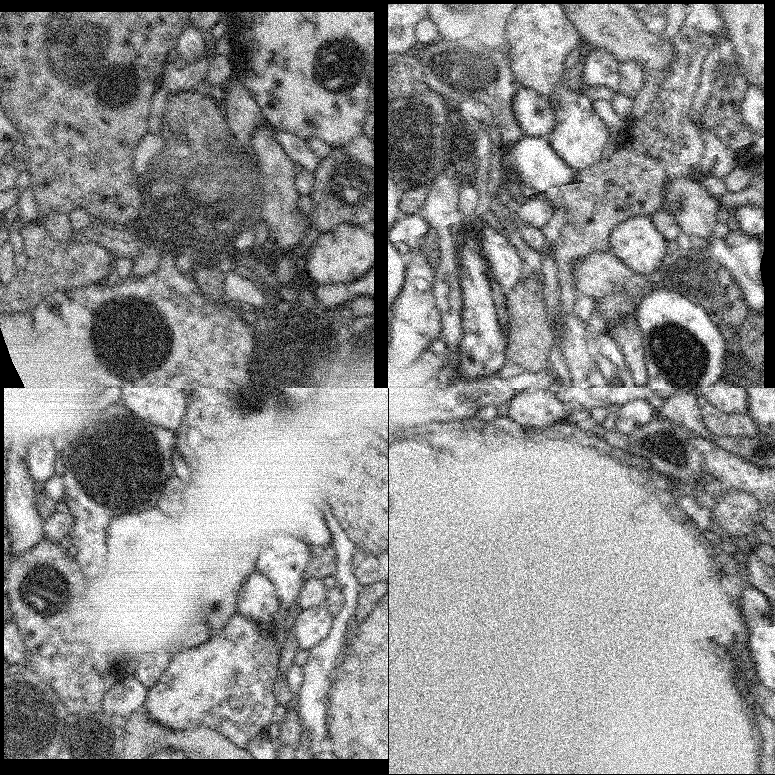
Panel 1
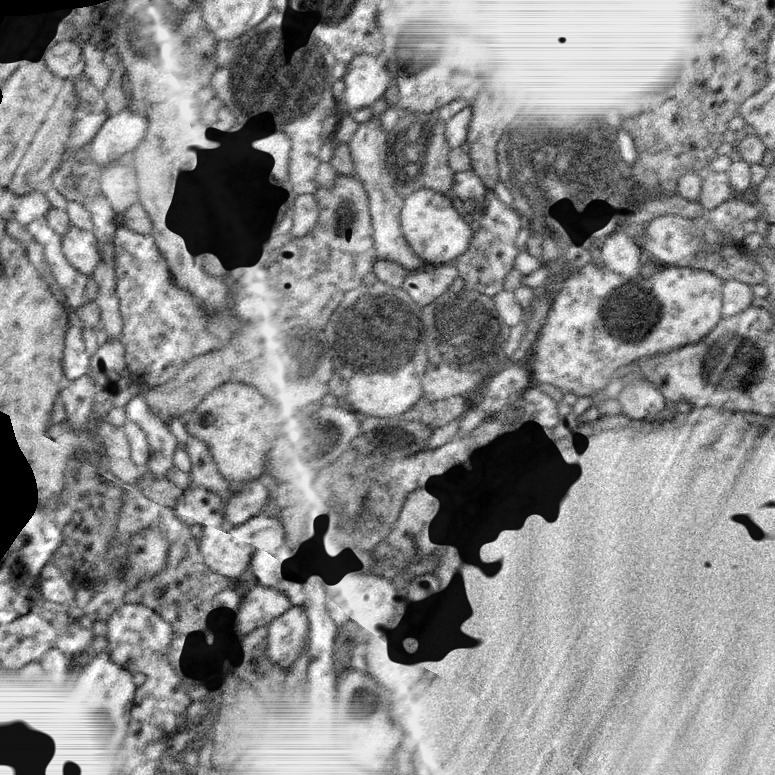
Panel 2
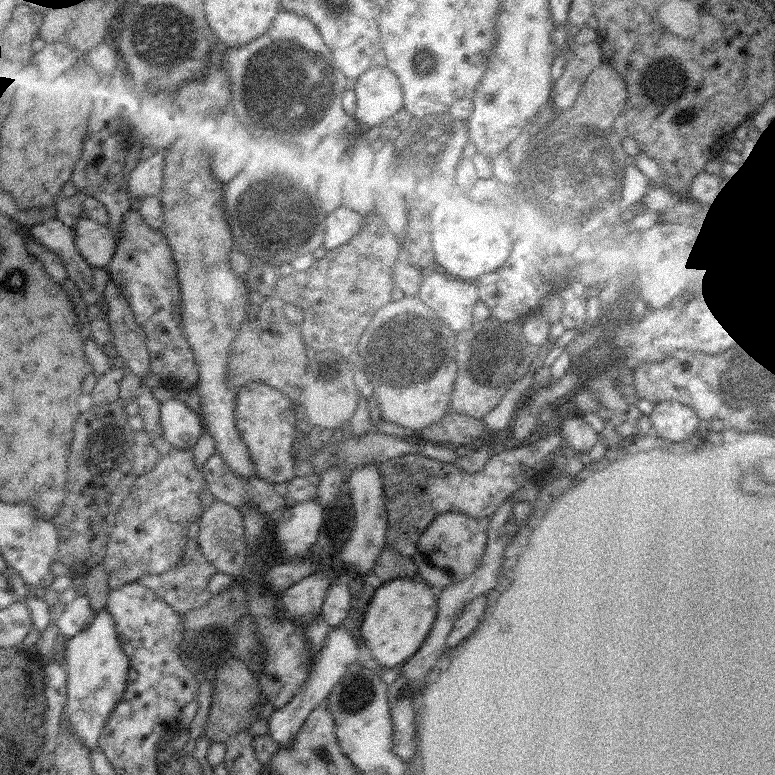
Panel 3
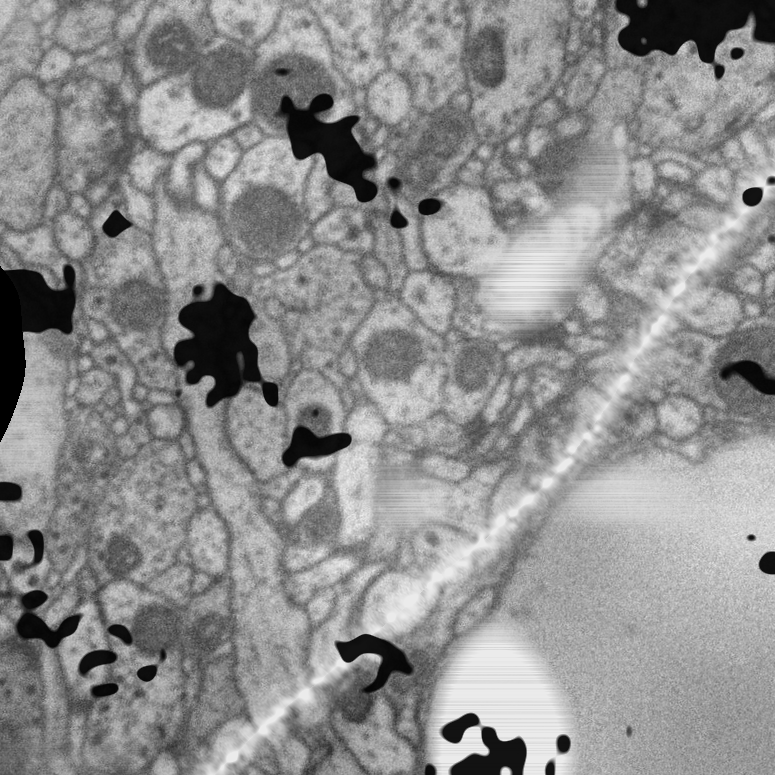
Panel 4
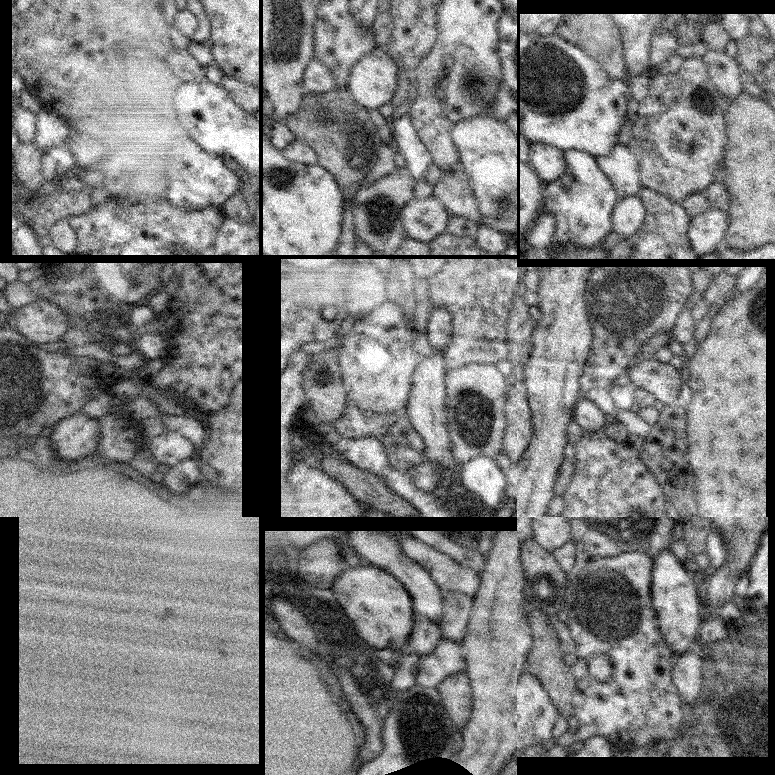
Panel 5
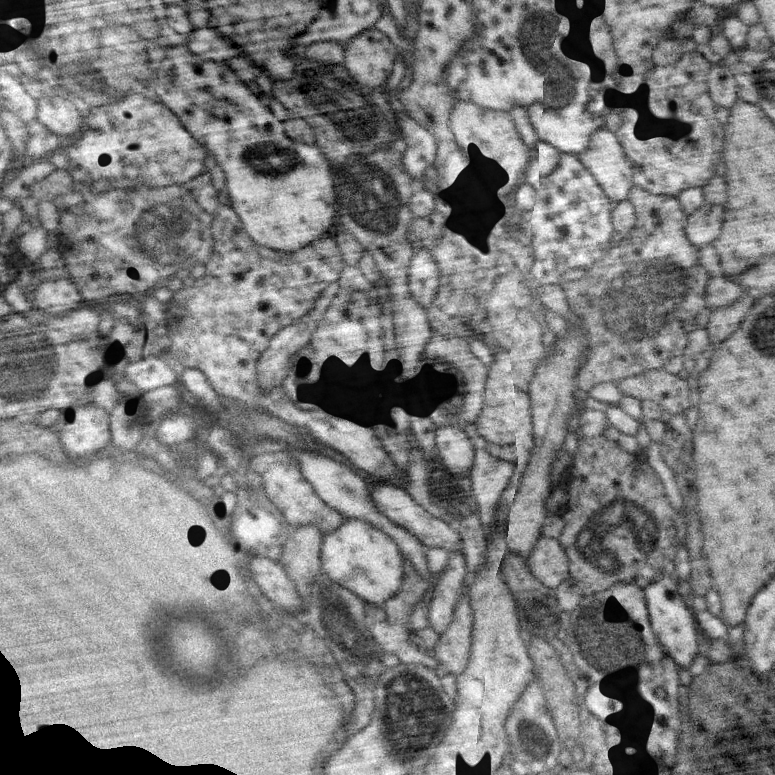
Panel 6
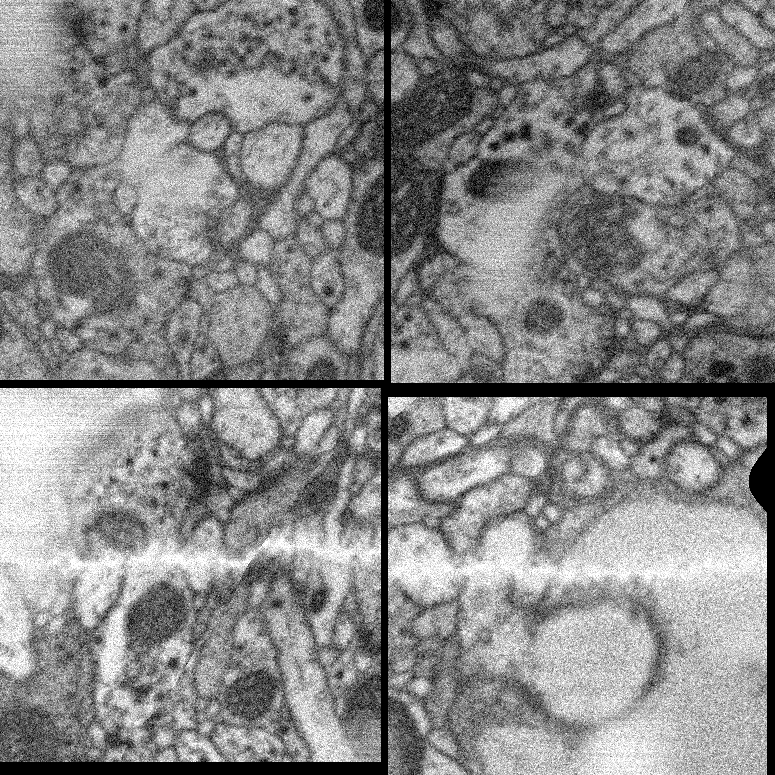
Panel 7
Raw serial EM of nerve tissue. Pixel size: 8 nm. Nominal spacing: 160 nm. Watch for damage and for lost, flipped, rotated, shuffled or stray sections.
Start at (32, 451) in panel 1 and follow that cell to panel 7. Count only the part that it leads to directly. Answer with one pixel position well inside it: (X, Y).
(397, 75)

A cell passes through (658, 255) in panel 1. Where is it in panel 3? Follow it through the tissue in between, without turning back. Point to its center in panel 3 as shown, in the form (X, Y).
(150, 631)

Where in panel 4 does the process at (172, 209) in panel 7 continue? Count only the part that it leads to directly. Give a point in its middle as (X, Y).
(179, 181)

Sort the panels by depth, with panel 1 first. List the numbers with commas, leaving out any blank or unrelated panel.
1, 2, 3, 4, 5, 6, 7

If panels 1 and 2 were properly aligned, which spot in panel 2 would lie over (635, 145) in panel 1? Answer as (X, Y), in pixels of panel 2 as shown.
(163, 550)

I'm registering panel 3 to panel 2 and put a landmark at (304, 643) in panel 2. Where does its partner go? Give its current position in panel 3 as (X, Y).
(297, 628)

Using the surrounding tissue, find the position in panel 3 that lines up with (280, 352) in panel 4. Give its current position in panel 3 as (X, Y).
(295, 348)

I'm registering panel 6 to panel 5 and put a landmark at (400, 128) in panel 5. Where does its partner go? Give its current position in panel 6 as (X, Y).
(399, 114)

